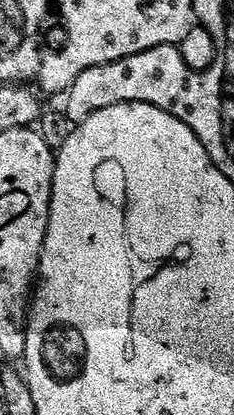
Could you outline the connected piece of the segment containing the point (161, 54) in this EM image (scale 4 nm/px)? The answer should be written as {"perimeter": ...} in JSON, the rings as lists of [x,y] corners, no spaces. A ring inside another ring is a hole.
{"perimeter":[[[166,44],[165,46],[154,47],[153,50],[143,51],[141,54],[131,55],[129,58],[118,60],[101,67],[93,67],[76,78],[69,87],[63,106],[63,113],[73,124],[84,121],[93,112],[101,109],[108,109],[109,106],[124,103],[147,104],[157,106],[173,114],[185,126],[193,124],[193,118],[189,116],[187,100],[191,100],[187,94],[187,84],[191,88],[189,72],[182,68],[184,59],[176,45]],[[185,90],[185,92],[183,92]]]}

